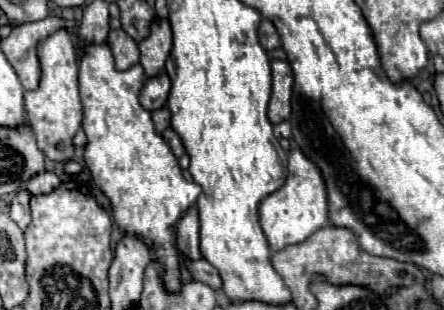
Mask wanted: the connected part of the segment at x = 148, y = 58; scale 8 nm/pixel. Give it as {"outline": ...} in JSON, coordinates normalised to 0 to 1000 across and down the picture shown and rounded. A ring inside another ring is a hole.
{"outline":[[[351,58],[338,116],[315,142],[315,206],[324,219],[324,245],[342,252],[369,226],[369,200],[387,161],[387,97],[378,65]]]}

